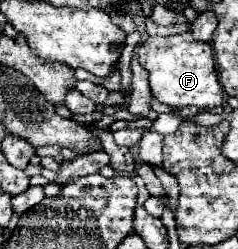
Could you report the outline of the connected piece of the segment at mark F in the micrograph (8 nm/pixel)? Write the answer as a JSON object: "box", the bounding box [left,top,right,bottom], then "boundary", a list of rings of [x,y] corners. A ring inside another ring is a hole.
{"box":[136,32,222,108],"boundary":[[[190,32],[174,36],[148,36],[136,46],[136,56],[140,66],[148,72],[152,96],[162,104],[174,108],[216,108],[222,104],[222,86],[216,76],[214,52],[208,42],[194,40]]]}

